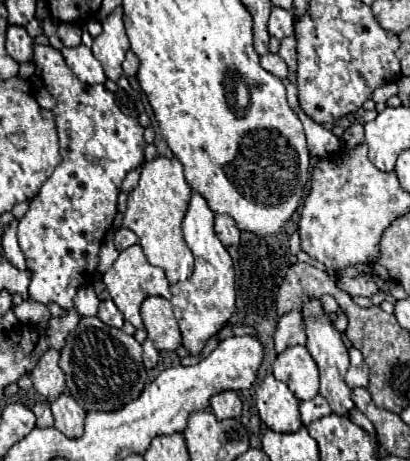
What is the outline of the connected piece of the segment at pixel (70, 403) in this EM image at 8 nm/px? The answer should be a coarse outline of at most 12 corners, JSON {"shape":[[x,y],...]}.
{"shape":[[63,393],[51,403],[55,429],[81,437],[85,411]]}

